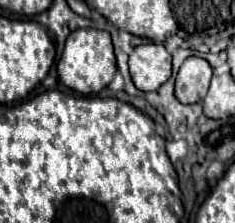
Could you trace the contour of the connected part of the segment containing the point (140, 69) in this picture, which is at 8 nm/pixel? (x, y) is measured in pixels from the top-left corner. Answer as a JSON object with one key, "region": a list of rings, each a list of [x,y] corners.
{"region":[[[141,44],[129,54],[129,70],[139,90],[153,92],[171,76],[171,54],[163,44]]]}

